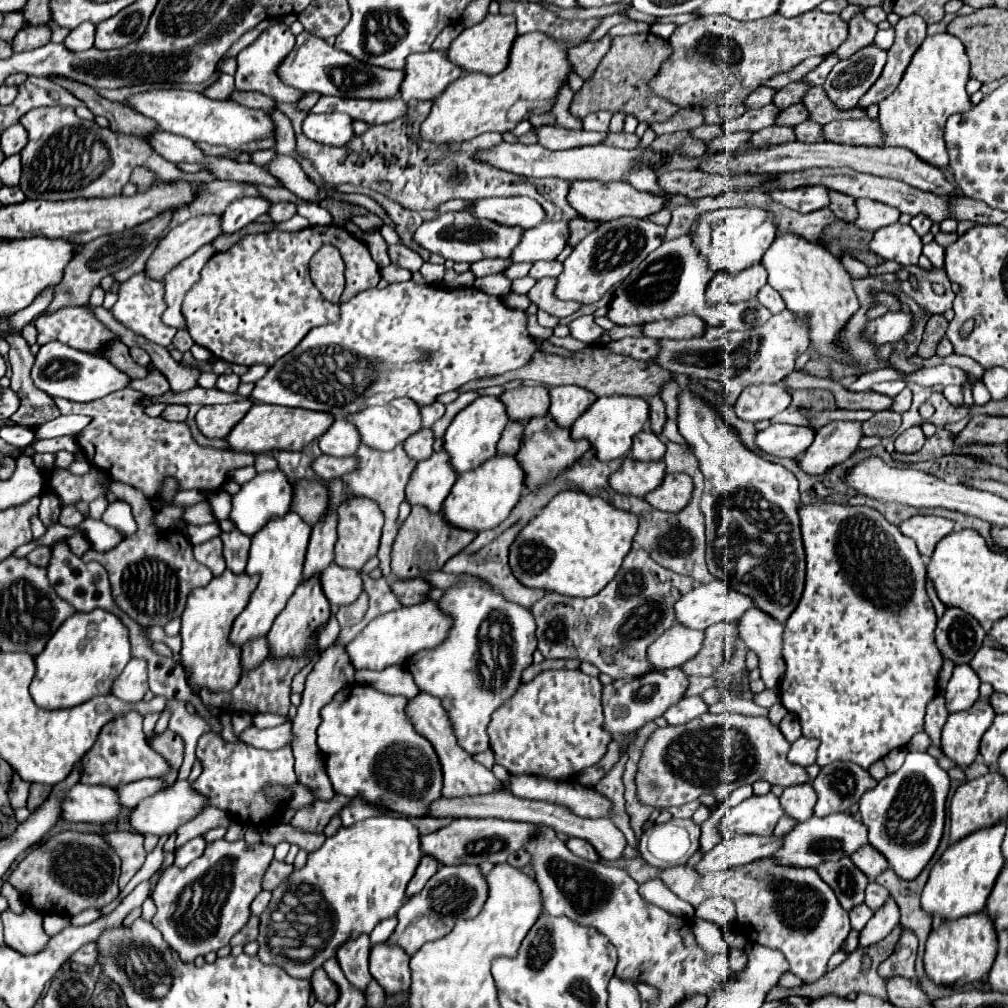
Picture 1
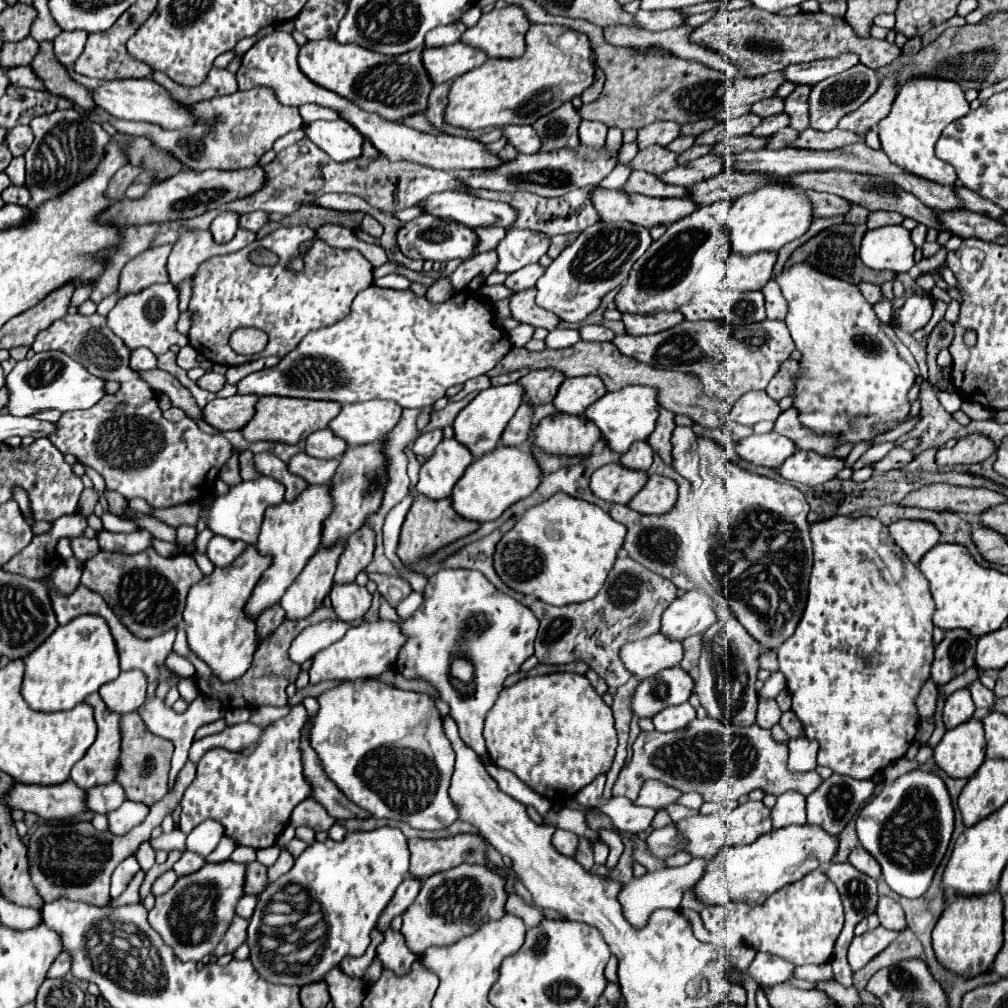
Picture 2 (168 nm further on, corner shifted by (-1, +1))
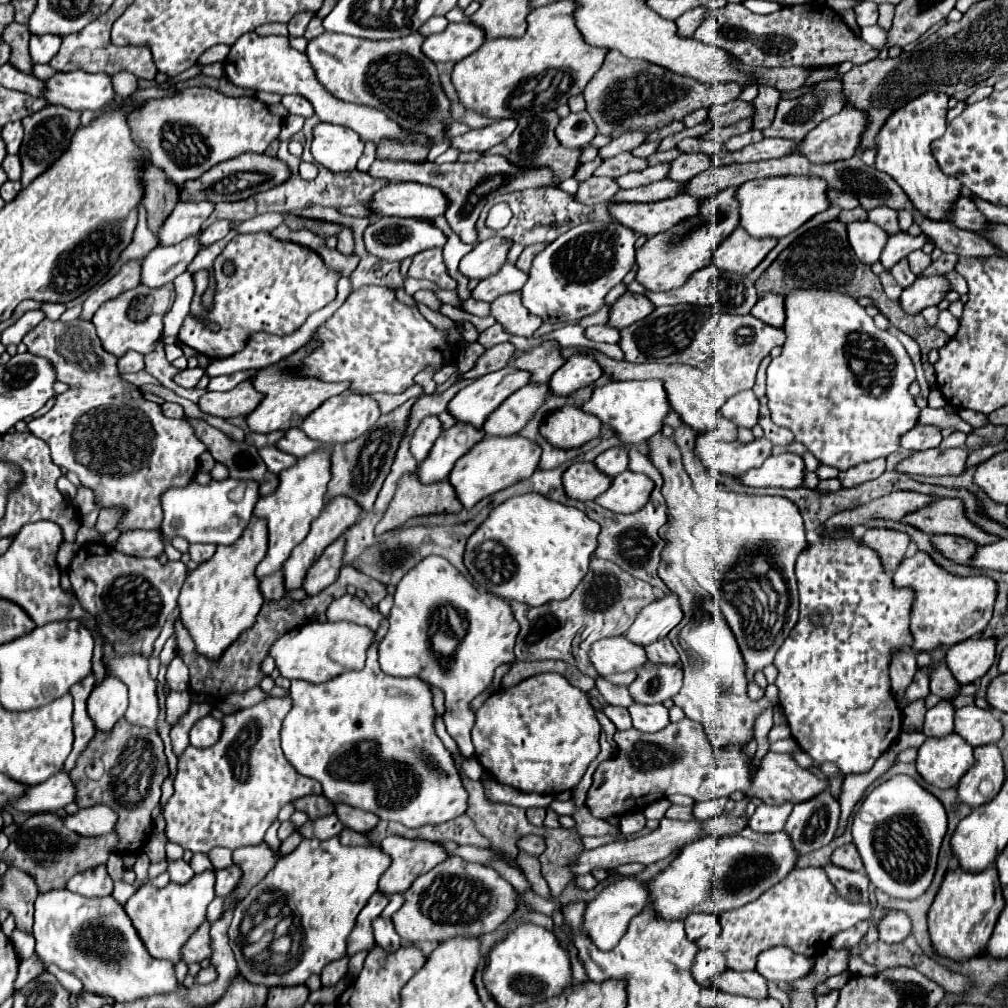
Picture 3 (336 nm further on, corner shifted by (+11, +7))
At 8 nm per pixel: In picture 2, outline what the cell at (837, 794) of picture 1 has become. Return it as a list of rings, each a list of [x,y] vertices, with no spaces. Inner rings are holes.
[[[831,775],[815,793],[807,797],[807,823],[817,825],[829,835],[837,837],[845,829],[845,825],[855,817],[859,807],[871,797],[873,787],[873,781],[857,781],[845,775]]]

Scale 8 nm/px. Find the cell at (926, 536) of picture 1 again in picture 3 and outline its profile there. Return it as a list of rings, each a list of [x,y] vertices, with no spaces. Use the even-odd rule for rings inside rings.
[[[871,527],[871,529],[865,531],[861,541],[863,541],[863,545],[875,549],[879,553],[883,565],[885,565],[885,571],[893,573],[897,569],[897,565],[905,559],[911,537],[903,531]]]

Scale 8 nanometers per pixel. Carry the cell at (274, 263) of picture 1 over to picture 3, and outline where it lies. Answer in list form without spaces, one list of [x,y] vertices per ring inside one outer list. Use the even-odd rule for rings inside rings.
[[[269,231],[233,237],[215,259],[213,269],[217,277],[213,311],[205,311],[201,305],[201,287],[207,287],[209,279],[209,271],[201,269],[193,273],[195,295],[191,311],[179,331],[179,341],[183,345],[189,345],[209,359],[223,359],[239,353],[247,345],[247,339],[259,331],[271,335],[291,335],[313,311],[319,311],[335,299],[337,281],[341,279],[341,273],[327,267],[321,255],[299,243],[277,239]],[[225,259],[235,263],[233,275],[223,273]],[[209,323],[219,325],[219,331],[211,331]]]

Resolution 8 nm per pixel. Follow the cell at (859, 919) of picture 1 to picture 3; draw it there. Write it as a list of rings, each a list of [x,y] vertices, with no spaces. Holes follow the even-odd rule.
[[[859,921],[857,925],[837,933],[837,937],[831,939],[831,947],[833,949],[853,949],[859,945],[865,933],[867,933],[867,921]]]

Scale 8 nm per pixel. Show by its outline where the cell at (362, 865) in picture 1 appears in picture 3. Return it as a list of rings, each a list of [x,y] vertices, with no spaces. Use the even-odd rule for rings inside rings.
[[[331,837],[327,841],[303,839],[295,851],[291,851],[289,855],[281,857],[275,863],[275,867],[251,889],[251,895],[243,899],[235,909],[229,937],[231,937],[231,949],[235,953],[239,971],[251,983],[255,981],[255,969],[247,963],[241,951],[239,925],[243,921],[245,911],[249,909],[249,901],[253,901],[259,893],[279,889],[285,895],[291,911],[301,917],[301,925],[305,933],[305,951],[299,955],[297,965],[279,977],[263,979],[263,983],[299,985],[299,983],[305,983],[307,977],[311,977],[313,973],[321,973],[321,969],[327,963],[347,955],[347,937],[355,927],[355,919],[359,911],[367,905],[369,897],[379,889],[379,879],[387,867],[389,867],[389,855],[381,853],[379,845],[357,845],[357,847],[341,845],[339,837]]]

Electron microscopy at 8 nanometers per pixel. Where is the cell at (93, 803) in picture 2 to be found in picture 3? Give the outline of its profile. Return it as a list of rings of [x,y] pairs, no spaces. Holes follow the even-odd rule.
[[[57,773],[43,781],[41,785],[29,787],[25,797],[13,803],[15,809],[25,813],[45,813],[63,809],[69,803],[75,803],[77,789],[73,789],[73,781],[67,773]]]

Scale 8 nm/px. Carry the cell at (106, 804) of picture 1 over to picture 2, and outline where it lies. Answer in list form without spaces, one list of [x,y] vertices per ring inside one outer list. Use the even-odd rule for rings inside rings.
[[[65,781],[53,787],[13,783],[13,787],[3,795],[3,803],[9,809],[35,813],[41,819],[67,819],[85,811],[83,797],[85,791],[73,787],[73,781]]]

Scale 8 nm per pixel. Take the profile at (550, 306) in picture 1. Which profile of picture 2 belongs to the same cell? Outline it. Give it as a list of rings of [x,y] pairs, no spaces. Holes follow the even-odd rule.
[[[525,289],[521,293],[511,295],[509,299],[511,317],[519,323],[527,323],[531,327],[543,327],[547,331],[553,331],[559,325],[557,315],[553,315],[551,311],[541,311],[541,307],[533,303],[533,295],[535,295],[535,289]]]

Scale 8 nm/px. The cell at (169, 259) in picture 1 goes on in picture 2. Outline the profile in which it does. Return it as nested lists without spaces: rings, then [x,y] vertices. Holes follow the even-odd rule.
[[[171,245],[151,247],[149,251],[137,255],[129,265],[125,265],[119,277],[119,297],[143,291],[155,283],[169,283],[167,273],[169,251]]]

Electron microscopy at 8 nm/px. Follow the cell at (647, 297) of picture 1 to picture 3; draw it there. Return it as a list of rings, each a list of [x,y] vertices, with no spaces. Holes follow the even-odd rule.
[[[723,189],[713,197],[707,197],[699,203],[699,215],[689,217],[673,225],[673,229],[665,229],[665,233],[657,233],[645,241],[643,247],[635,251],[637,275],[635,281],[641,283],[647,291],[671,291],[685,285],[685,281],[701,267],[707,267],[711,261],[711,253],[721,241],[725,241],[735,227],[739,225],[739,205],[733,197],[735,189]]]

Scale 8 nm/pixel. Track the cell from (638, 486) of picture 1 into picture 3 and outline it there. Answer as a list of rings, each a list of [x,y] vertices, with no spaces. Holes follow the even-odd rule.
[[[573,463],[565,473],[563,473],[563,485],[565,493],[571,499],[579,501],[593,501],[609,489],[611,477],[601,473],[595,463]]]

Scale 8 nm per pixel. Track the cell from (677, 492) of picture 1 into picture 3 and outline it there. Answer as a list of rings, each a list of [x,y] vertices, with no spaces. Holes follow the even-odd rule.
[[[623,471],[613,477],[611,487],[601,493],[595,501],[613,513],[635,513],[643,509],[653,491],[653,481],[641,473]]]

